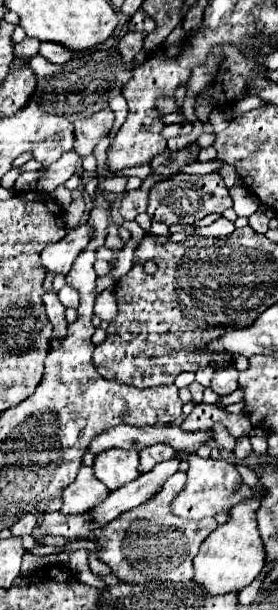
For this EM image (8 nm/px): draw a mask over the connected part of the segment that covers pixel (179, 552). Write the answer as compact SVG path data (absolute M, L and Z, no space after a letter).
M178 470L166 480L162 490L150 502L144 502L142 506L136 506L134 510L120 514L114 522L102 526L102 530L90 530L90 526L86 526L86 514L76 514L66 518L60 512L46 512L40 522L38 542L42 542L42 538L48 534L64 536L64 538L82 536L92 542L98 542L102 546L100 560L112 568L114 576L118 576L120 582L128 582L128 584L144 584L152 580L190 582L194 576L192 560L202 540L216 530L218 522L216 518L184 520L170 510L172 500L178 496L178 492L182 492L184 486L186 486L186 472Z

